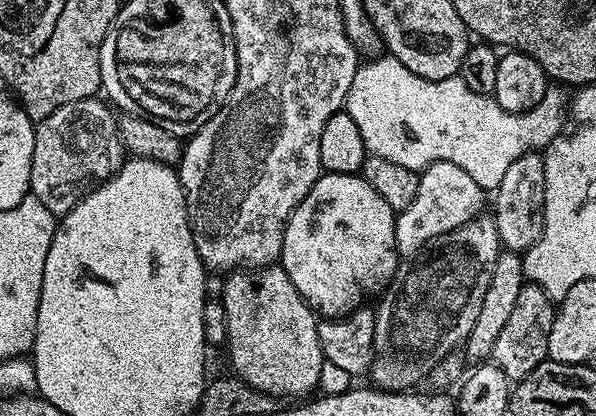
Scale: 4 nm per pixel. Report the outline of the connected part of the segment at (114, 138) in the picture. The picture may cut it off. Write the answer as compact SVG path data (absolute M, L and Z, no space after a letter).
M94 97L65 104L35 126L30 193L35 194L37 200L41 200L41 204L45 204L45 208L49 208L49 212L56 216L70 212L100 182L106 182L112 174L116 174L125 161L116 111L106 101L99 101L98 97Z

